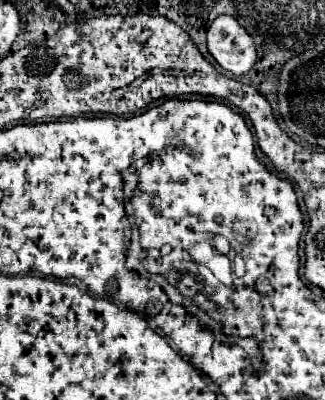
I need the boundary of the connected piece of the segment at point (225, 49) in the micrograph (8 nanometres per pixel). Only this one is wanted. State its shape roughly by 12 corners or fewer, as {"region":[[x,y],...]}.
{"region":[[232,16],[208,28],[208,52],[234,76],[256,62],[252,36]]}

